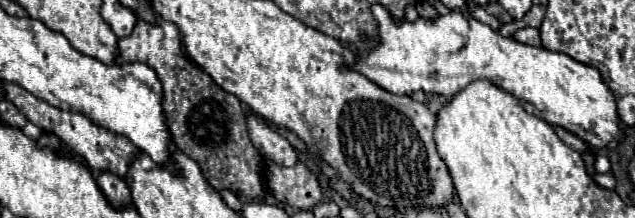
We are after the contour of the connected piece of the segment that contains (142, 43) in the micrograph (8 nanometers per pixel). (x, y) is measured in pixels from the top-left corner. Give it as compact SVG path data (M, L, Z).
M157 17L155 23L147 23L143 19L137 19L137 25L133 29L131 35L121 37L119 39L119 51L121 51L121 59L131 63L131 61L139 61L139 63L147 63L149 67L153 67L163 83L163 109L167 113L167 123L169 129L173 133L175 145L193 161L199 163L207 183L213 189L229 189L235 191L247 199L259 199L263 197L265 185L263 185L263 157L259 155L259 151L255 151L249 135L247 135L247 123L243 123L243 105L235 95L227 95L203 69L199 69L185 53L181 47L181 35L179 29Z

